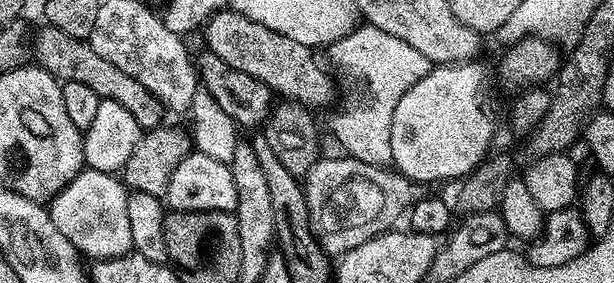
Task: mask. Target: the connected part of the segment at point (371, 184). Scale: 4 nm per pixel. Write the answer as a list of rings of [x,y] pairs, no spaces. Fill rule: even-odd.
[[[351,157],[317,159],[303,176],[304,204],[308,210],[308,230],[320,250],[329,257],[339,257],[370,241],[375,235],[391,231],[414,202],[414,184],[395,170],[383,171],[380,165],[361,163]]]

